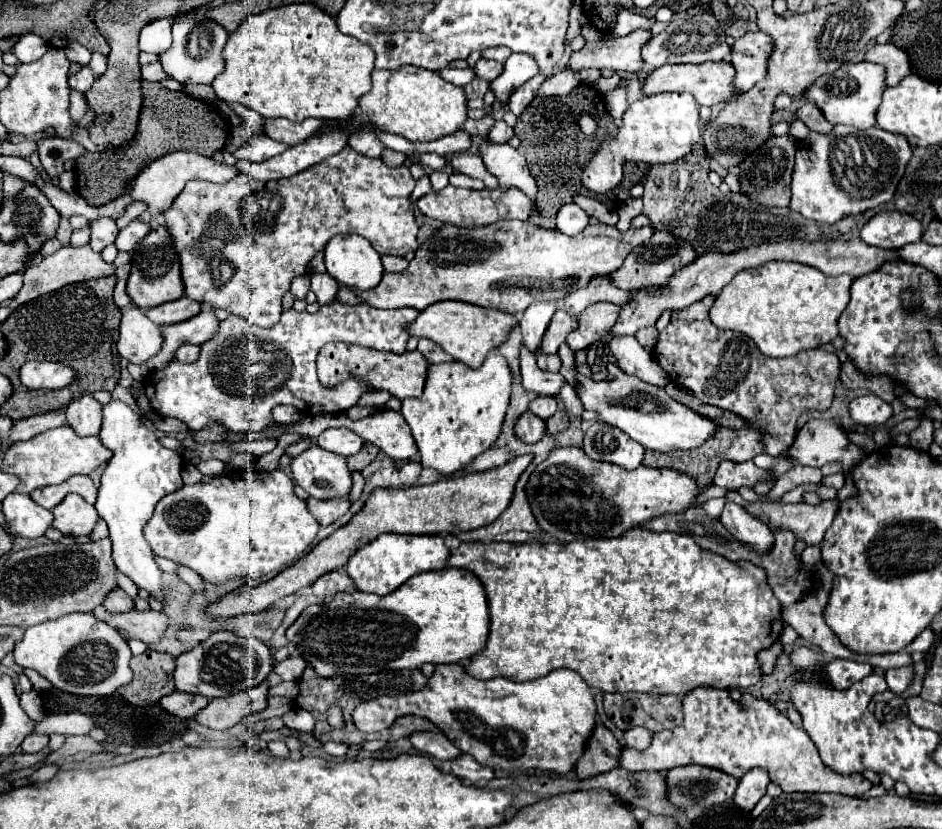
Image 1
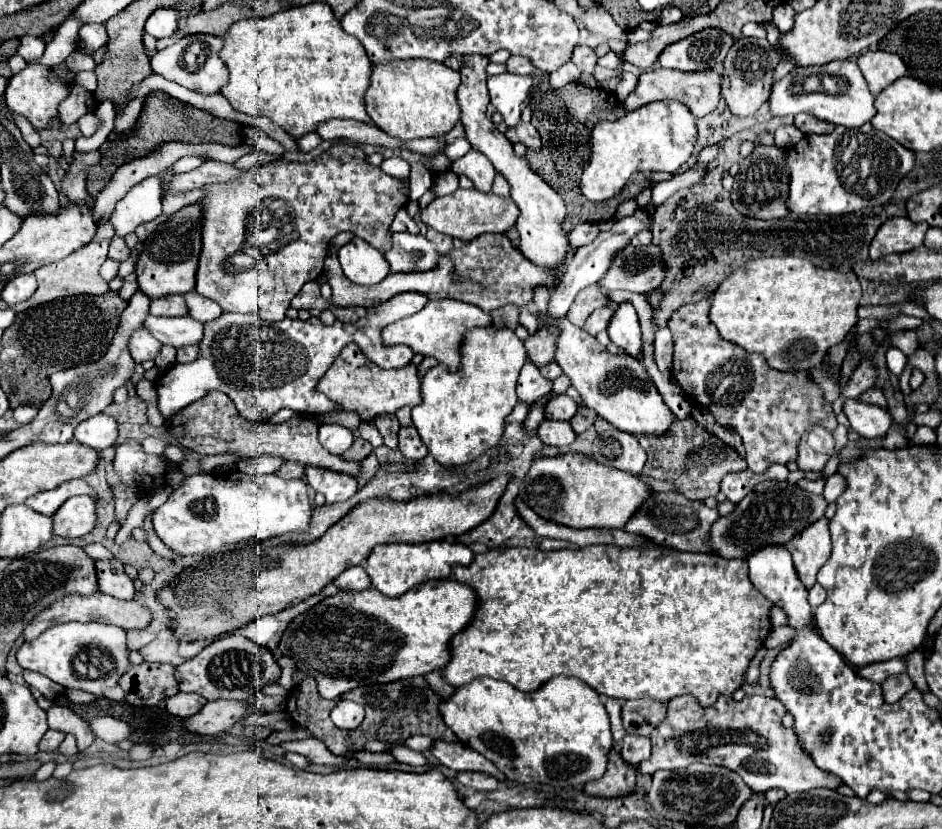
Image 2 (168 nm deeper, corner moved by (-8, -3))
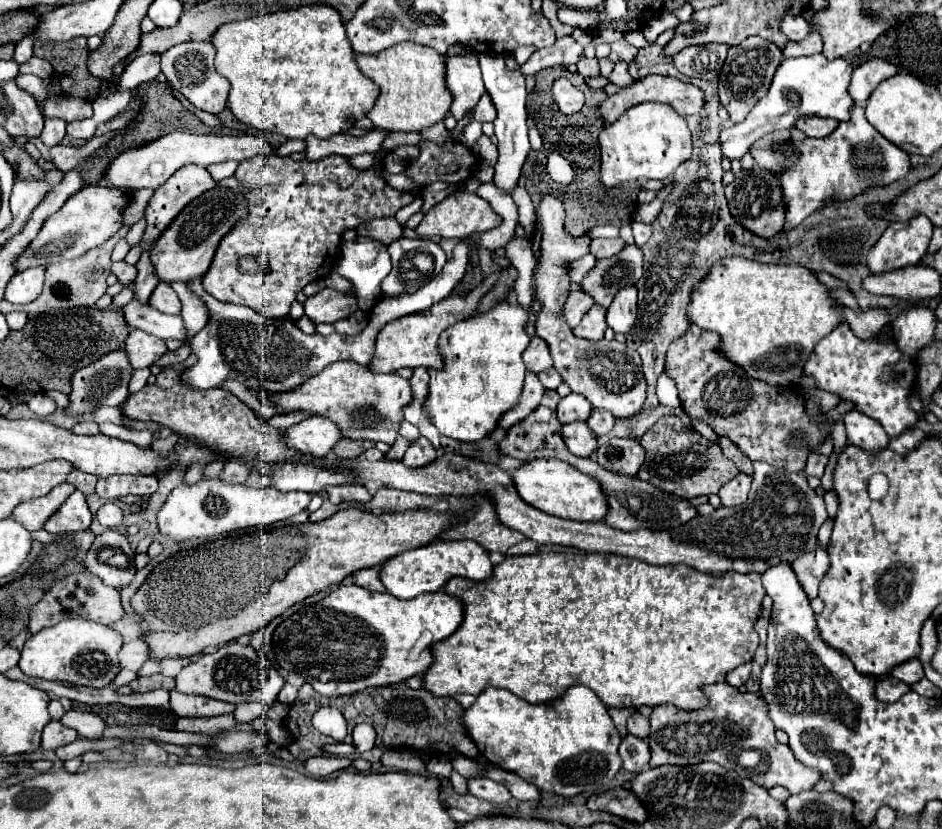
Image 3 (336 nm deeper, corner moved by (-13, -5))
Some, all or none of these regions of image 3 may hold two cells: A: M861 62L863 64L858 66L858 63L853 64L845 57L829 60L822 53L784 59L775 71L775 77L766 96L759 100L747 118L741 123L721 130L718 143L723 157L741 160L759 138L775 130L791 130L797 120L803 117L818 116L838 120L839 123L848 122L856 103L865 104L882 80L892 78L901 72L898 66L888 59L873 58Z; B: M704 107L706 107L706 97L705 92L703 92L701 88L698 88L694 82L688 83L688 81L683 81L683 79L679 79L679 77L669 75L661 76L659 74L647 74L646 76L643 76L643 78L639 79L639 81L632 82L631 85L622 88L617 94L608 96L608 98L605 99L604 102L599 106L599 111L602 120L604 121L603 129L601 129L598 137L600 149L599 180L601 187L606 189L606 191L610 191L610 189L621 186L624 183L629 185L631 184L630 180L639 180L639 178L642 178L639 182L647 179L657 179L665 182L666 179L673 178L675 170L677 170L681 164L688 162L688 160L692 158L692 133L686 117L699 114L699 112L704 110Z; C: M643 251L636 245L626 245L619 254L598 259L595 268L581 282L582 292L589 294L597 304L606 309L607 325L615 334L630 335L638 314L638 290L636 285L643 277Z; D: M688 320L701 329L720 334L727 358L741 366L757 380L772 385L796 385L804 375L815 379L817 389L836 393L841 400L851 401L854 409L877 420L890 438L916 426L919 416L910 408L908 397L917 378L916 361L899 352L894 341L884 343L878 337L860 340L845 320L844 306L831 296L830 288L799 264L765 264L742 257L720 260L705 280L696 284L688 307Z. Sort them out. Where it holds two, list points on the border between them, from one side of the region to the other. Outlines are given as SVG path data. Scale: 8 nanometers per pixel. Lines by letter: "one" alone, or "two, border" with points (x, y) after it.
A: two, border (855, 64), (849, 82), (850, 96), (855, 103)
B: two, border (685, 117), (668, 103), (650, 100), (631, 106), (615, 121), (604, 123)
C: two, border (635, 286), (623, 287), (605, 308)
D: two, border (845, 322), (839, 323), (814, 346), (812, 353), (803, 366), (804, 374)

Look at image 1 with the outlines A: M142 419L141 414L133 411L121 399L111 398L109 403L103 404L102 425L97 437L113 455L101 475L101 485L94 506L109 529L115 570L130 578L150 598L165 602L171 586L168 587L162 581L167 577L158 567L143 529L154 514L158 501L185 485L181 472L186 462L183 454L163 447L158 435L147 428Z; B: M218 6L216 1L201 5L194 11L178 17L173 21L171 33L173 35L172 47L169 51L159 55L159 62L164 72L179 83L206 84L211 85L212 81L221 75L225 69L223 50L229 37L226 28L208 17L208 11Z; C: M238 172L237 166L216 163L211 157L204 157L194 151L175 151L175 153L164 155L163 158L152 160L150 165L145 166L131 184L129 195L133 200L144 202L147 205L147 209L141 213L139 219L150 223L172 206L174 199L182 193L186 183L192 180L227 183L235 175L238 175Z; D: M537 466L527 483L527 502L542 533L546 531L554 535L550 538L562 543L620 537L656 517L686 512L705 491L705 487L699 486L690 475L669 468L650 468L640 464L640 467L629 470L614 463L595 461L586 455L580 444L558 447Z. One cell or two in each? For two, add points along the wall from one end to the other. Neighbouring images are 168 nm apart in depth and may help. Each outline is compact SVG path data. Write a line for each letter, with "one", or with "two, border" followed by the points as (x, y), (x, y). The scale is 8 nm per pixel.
A: one
B: one
C: one
D: one

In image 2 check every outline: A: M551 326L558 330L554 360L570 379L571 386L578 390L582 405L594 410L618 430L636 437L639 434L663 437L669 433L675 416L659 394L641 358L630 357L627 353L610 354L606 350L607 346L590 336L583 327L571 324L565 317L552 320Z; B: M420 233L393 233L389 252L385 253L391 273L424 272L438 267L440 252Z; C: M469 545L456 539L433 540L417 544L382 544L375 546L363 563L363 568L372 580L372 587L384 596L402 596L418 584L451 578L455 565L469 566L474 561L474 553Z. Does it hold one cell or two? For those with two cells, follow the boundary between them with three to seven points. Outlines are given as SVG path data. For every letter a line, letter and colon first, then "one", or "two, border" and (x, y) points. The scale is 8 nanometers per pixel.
A: one
B: one
C: one

